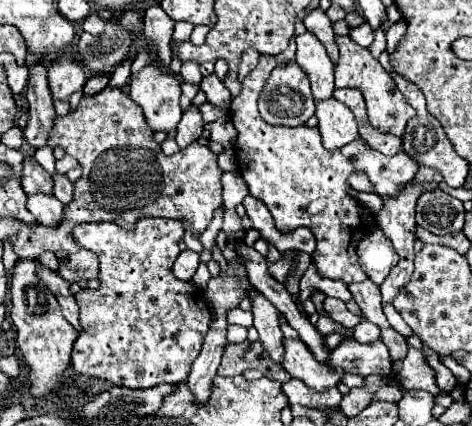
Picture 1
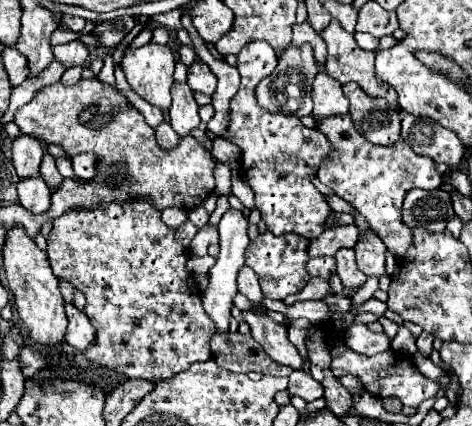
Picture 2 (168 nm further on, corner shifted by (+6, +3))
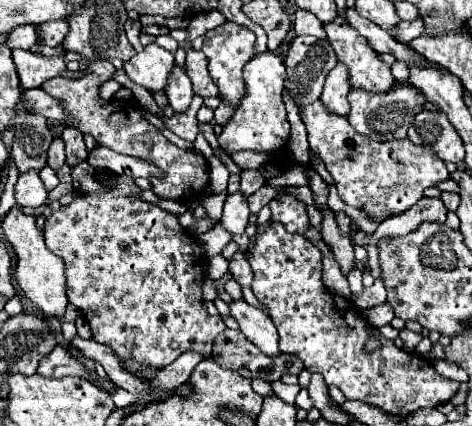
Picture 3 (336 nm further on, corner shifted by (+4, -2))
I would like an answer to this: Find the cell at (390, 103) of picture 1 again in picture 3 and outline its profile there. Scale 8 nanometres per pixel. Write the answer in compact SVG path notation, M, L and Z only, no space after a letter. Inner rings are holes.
M335 17L331 23L325 25L325 33L327 33L327 39L331 41L337 57L341 63L345 63L349 67L349 73L351 73L351 85L353 87L359 87L359 89L365 89L369 93L387 93L391 89L391 83L393 83L393 77L391 77L391 65L383 63L379 53L375 53L371 49L371 45L367 45L367 41L363 41L363 37L351 29L351 25L343 19L343 17Z

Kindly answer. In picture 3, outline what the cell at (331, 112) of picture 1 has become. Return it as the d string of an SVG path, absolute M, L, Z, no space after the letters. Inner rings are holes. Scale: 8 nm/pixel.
M337 63L325 79L321 101L329 111L333 111L337 115L347 115L349 113L347 93L349 91L351 91L351 83L349 83L347 67L343 63Z

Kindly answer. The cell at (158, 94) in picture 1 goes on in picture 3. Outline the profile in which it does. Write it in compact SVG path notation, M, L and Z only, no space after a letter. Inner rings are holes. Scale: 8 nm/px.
M151 43L125 63L125 73L131 81L143 85L147 91L153 93L153 91L165 91L167 77L173 65L175 57L157 43Z

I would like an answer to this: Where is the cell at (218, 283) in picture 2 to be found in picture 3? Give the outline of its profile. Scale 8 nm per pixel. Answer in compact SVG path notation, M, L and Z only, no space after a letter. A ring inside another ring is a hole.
M237 191L233 195L227 195L227 199L223 205L223 215L221 215L221 225L231 233L231 235L239 235L245 233L247 227L247 219L251 215L247 197Z

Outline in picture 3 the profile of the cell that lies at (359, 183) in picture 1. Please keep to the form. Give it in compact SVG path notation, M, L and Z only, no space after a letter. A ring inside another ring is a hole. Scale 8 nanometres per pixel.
M321 101L305 105L301 109L301 117L309 133L309 145L313 151L317 151L327 171L333 175L341 199L347 205L369 213L373 219L385 219L391 213L403 213L423 197L423 189L449 179L445 163L435 153L431 153L431 149L427 151L409 139L367 139L349 125L347 117L331 113Z

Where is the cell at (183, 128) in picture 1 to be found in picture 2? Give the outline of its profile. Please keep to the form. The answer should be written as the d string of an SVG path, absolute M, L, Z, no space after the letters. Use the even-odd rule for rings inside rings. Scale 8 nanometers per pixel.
M173 84L171 98L173 98L173 104L169 108L171 126L179 136L187 136L191 134L191 130L195 130L201 124L197 116L199 106L187 84Z

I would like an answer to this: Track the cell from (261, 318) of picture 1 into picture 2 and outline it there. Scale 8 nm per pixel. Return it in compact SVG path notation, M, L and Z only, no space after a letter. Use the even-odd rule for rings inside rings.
M243 266L243 268L241 268L239 278L237 278L237 286L239 286L239 292L245 294L245 296L251 300L251 304L253 304L253 314L265 316L267 310L265 310L265 306L263 306L263 292L261 292L257 274L255 274L249 266Z

